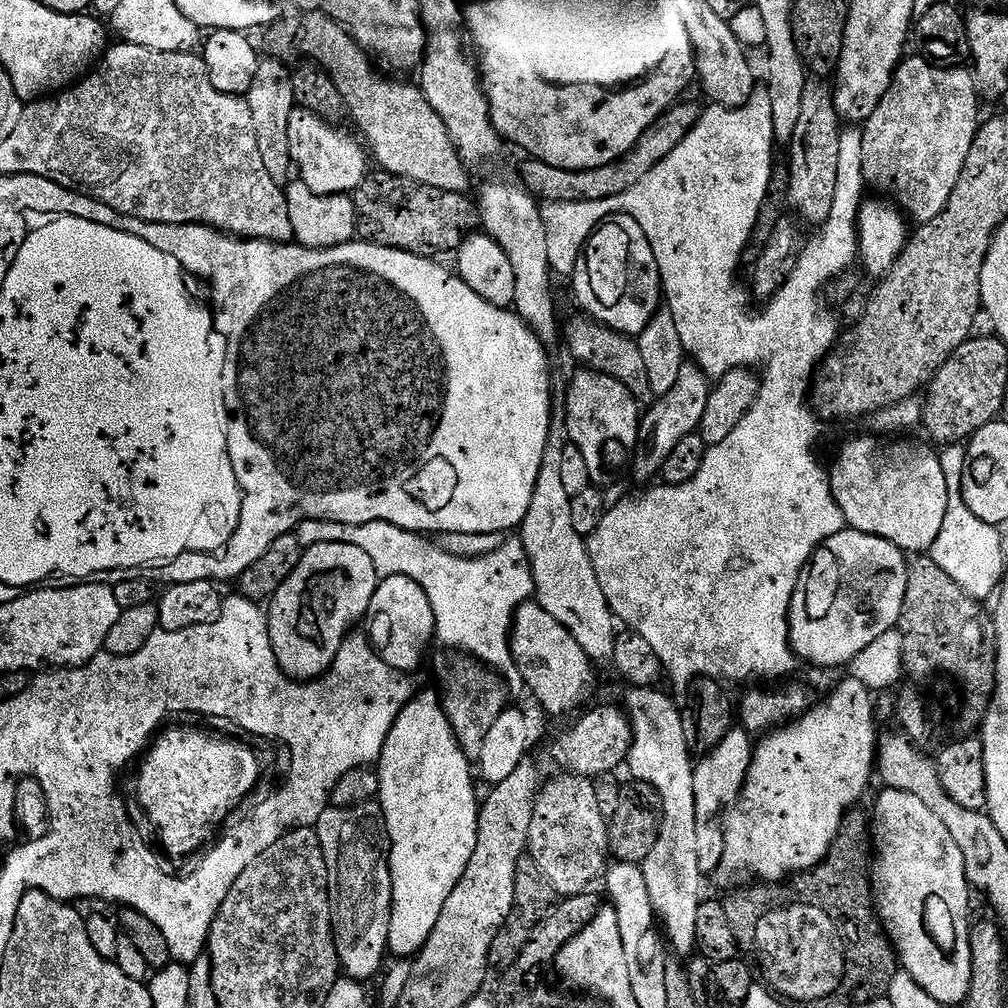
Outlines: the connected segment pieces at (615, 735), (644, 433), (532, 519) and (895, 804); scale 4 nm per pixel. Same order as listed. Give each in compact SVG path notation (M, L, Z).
M617 708L585 711L585 716L573 728L566 729L560 740L553 742L552 760L561 773L595 778L615 773L615 768L627 761L628 751L632 748L632 722L627 711Z
M695 362L685 363L677 384L676 394L657 399L641 417L639 442L633 452L632 474L640 480L656 477L663 471L666 459L682 438L693 435L699 429L705 413L710 391L710 380Z
M560 390L552 394L552 428L548 431L546 450L542 454L542 466L538 470L538 482L534 482L534 498L530 498L530 510L526 510L524 523L518 529L518 538L524 543L526 558L530 562L532 571L532 586L534 600L546 610L570 634L574 634L574 642L582 646L582 650L588 655L589 660L611 661L616 654L616 642L618 639L618 621L612 614L612 608L608 605L606 594L602 594L602 585L598 583L598 574L594 574L594 562L588 553L588 544L585 537L574 530L574 521L570 515L570 502L572 497L566 494L562 483L562 450L570 443L568 438L568 407L564 404L565 393Z
M887 787L882 792L876 800L876 809L870 812L874 845L870 875L880 922L888 933L892 947L896 949L899 967L908 972L914 982L918 982L918 986L922 986L922 990L926 990L926 994L930 994L930 998L942 1006L963 1005L972 985L972 924L968 920L970 885L962 850L958 850L958 842L950 838L950 830L946 830L942 821L920 799L914 798L914 794Z

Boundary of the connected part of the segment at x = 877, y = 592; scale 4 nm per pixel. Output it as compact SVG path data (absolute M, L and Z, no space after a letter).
M845 527L843 532L826 538L812 554L806 575L798 582L788 611L788 643L801 661L809 660L820 668L848 666L856 655L862 654L876 638L895 629L906 598L910 560L898 546L874 534L856 532Z

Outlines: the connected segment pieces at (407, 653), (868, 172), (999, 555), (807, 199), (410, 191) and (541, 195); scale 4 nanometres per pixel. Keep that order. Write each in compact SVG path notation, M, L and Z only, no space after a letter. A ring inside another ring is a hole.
M377 586L374 590L374 598L368 607L366 617L366 635L372 642L378 655L399 672L415 673L419 666L428 643L433 643L436 634L434 622L434 610L430 606L430 600L421 588L404 586L408 588L384 588Z
M923 55L911 56L900 61L886 98L863 125L862 170L869 189L877 188L881 197L895 202L921 225L946 210L946 202L950 202L950 194L954 194L954 186L958 186L958 178L962 178L966 158L970 158L970 148L980 132L982 93L975 75L967 67L941 66Z
M947 445L940 455L942 470L945 471L946 484L950 494L947 504L946 519L942 524L942 531L935 539L931 550L932 561L945 570L954 579L961 591L972 600L987 600L995 595L997 588L1003 581L1004 574L1004 546L1001 532L995 525L982 522L966 506L964 495L961 494L964 481L967 449L963 445Z
M809 78L806 82L806 94L802 100L802 119L798 121L798 130L790 145L792 161L786 164L788 169L787 203L797 212L805 225L828 223L831 207L834 206L835 187L838 184L838 150L842 135L842 117L836 109L836 93L833 85L824 78Z
M365 178L351 193L356 211L356 234L361 241L397 248L403 252L409 252L415 256L440 258L443 252L455 253L460 245L475 233L478 228L478 208L472 204L463 192L443 192L434 190L430 186L422 186L405 182L399 178L383 178L384 180L372 180Z
M677 102L673 104L623 158L610 162L606 166L575 172L574 170L543 164L541 160L535 158L529 159L527 161L529 164L524 168L523 187L537 201L550 204L602 202L606 198L626 194L626 190L638 186L638 182L642 182L642 178L646 178L646 174L650 174L650 170L654 170L654 166L658 166L666 158L670 158L670 154L686 138L686 134L690 134L690 130L694 130L694 126L698 126L702 108L699 108L696 104L684 103Z

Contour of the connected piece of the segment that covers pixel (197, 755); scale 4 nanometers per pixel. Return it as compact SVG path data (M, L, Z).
M172 728L158 740L143 757L144 765L136 780L136 800L148 815L161 846L172 856L188 856L195 848L203 849L213 839L212 831L251 794L252 787L260 780L260 764L246 745L219 740L204 732L191 732L188 728Z

